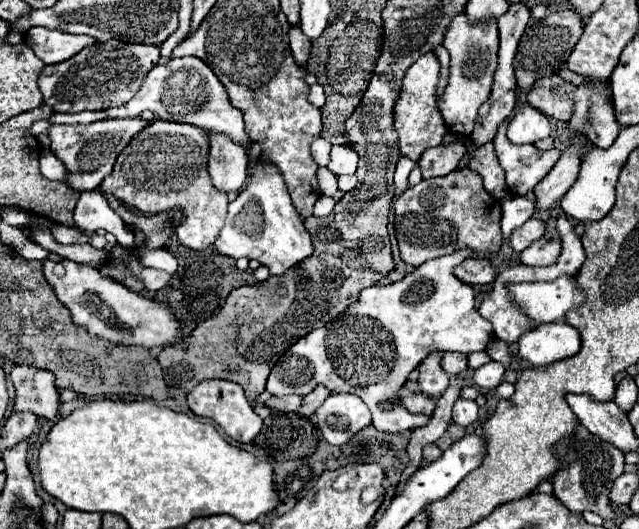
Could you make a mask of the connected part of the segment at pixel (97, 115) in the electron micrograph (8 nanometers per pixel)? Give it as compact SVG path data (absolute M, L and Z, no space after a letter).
M184 56L180 58L170 58L163 64L157 64L148 76L144 78L142 88L138 94L126 102L124 106L112 107L101 111L84 111L80 113L55 113L49 122L51 124L89 124L95 121L111 118L138 118L144 110L152 110L156 118L160 120L170 120L170 122L184 122L192 124L198 128L204 128L206 132L214 134L226 134L240 146L244 146L248 152L252 148L252 142L244 130L244 118L238 108L230 104L226 86L218 80L218 76L206 66L206 62L194 58L194 56Z

